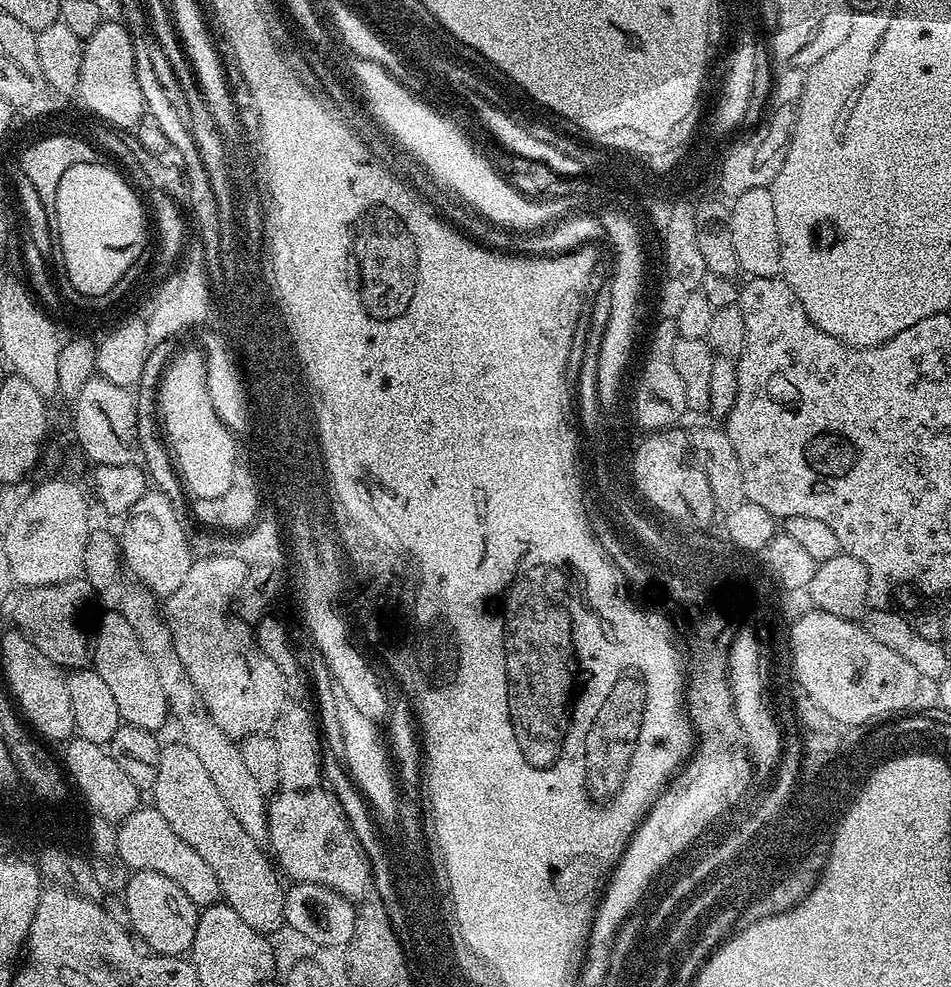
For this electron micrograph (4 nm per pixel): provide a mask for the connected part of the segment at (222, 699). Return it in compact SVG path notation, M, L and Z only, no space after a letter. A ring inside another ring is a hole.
M200 556L199 558L193 559L192 565L190 566L190 574L186 574L186 578L182 581L182 586L178 586L178 590L174 590L174 594L170 594L166 598L166 604L168 604L168 612L166 608L166 623L172 635L174 650L182 662L182 666L186 670L190 682L194 682L194 686L200 695L200 703L204 711L208 713L208 717L224 731L225 735L231 737L236 742L243 740L245 736L253 736L259 732L271 733L272 727L276 724L280 709L286 703L286 689L284 687L282 670L278 670L278 666L274 666L274 662L270 662L270 658L266 658L262 654L262 650L256 645L253 629L245 624L234 611L236 595L242 586L242 578L246 578L246 574L247 566L238 558L230 558L229 556Z

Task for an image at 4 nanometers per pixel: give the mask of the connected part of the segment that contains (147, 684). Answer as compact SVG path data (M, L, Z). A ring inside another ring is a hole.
M112 610L112 612L108 612L104 617L100 620L100 625L96 628L96 636L94 632L94 639L90 644L90 660L94 665L96 672L98 674L102 674L102 678L106 681L106 687L110 689L110 694L114 694L114 703L117 704L118 710L120 711L120 719L125 724L133 724L134 726L138 726L139 728L144 728L147 732L155 732L159 733L161 731L160 727L164 724L164 716L165 713L161 711L159 712L156 709L156 696L158 700L158 685L156 682L156 671L152 668L152 663L150 662L150 658L146 658L146 654L142 650L142 642L138 642L138 634L134 634L134 626L130 626L130 622L126 622L126 618L122 613L118 610Z

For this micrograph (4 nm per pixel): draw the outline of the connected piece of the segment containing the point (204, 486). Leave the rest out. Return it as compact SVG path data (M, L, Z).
M200 348L173 355L158 389L158 416L178 475L183 487L203 502L216 500L230 489L226 474L232 469L237 446L237 437L215 412L213 394L207 388L207 368Z

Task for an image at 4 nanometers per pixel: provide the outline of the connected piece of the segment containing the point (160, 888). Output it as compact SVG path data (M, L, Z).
M132 872L122 889L122 901L129 912L129 925L137 937L149 944L153 953L161 956L183 957L191 953L200 912L185 892L166 874Z

